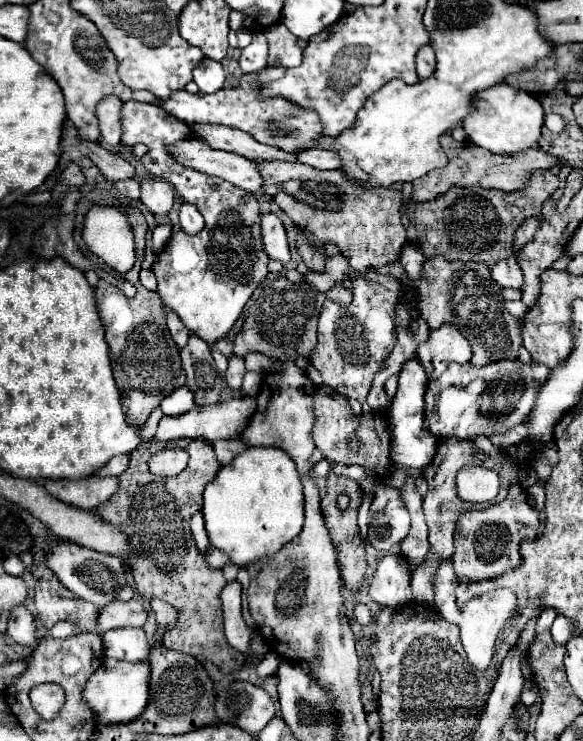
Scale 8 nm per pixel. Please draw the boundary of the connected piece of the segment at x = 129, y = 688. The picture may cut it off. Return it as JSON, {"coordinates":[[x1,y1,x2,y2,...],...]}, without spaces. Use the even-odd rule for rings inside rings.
{"coordinates":[[105,659,103,665,87,681,85,691,83,691,83,699,95,711,99,723,129,723,135,717,139,717,139,713,143,713,143,709,147,707,149,677,151,677,149,661,129,663,129,661]]}

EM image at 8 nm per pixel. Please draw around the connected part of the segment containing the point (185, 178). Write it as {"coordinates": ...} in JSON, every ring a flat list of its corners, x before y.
{"coordinates":[[127,101,123,103,121,119,121,141,131,145,143,143,149,147,149,153,143,157,147,173,155,179,169,181,175,191,187,203,193,203,205,217,205,227,197,235,188,235,182,230,171,235,153,263,153,273,159,283,157,291,163,305,177,311,191,333,213,345,235,325,251,293,269,273,269,257,261,239,261,205,255,195,237,189,219,177,179,165,171,157,169,147,183,139,193,139,193,131,187,123,163,113,161,107]]}

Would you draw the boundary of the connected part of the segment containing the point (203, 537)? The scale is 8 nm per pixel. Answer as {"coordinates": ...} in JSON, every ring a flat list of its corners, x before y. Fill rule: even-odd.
{"coordinates":[[197,513,193,519,191,519,191,533,193,533,193,541,195,541,195,547,199,551,205,551,209,541,207,541,207,531,205,531,205,523,203,523,203,515]]}

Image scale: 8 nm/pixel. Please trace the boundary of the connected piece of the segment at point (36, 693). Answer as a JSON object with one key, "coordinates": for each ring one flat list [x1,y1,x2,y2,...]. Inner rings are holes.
{"coordinates":[[43,683,43,685,33,687,29,697,31,697,33,709,43,719,55,717,55,713,59,713,59,709,63,707,63,701,65,701,63,689,59,685,53,685,53,683]]}

